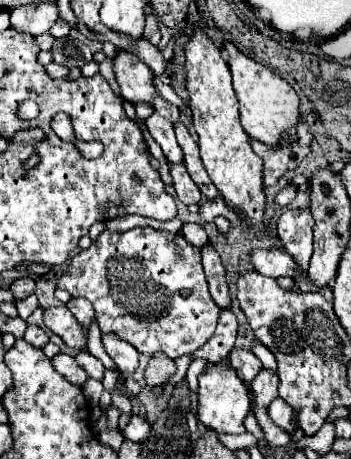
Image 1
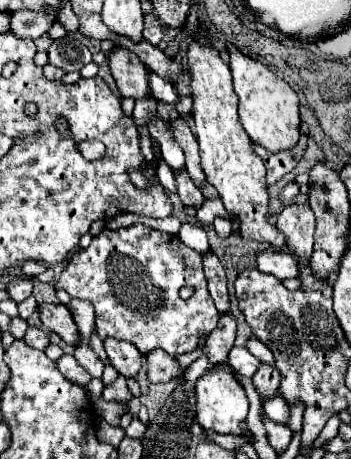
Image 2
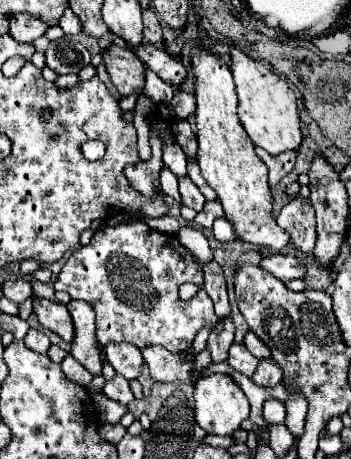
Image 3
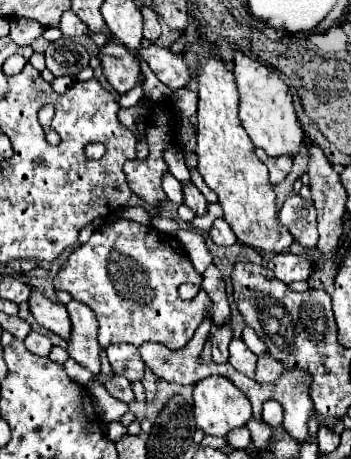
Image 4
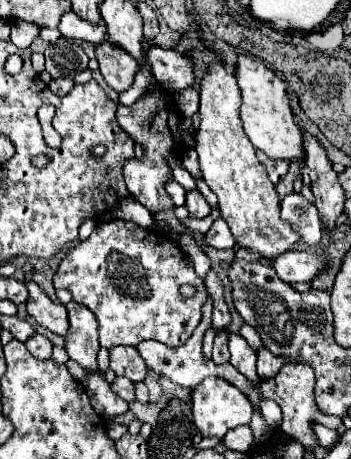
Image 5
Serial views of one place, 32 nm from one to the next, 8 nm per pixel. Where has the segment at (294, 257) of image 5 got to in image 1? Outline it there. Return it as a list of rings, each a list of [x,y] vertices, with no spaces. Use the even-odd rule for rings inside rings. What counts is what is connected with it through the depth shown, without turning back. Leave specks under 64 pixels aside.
[[[254,248],[250,252],[252,268],[262,276],[294,276],[296,264],[282,248]]]

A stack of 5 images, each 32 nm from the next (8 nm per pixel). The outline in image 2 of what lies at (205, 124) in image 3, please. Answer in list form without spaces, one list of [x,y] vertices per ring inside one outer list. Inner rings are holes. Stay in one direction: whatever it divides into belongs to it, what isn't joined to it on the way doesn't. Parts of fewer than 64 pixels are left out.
[[[194,40],[188,46],[188,72],[192,88],[192,118],[196,124],[200,160],[208,182],[218,190],[226,210],[240,222],[238,230],[246,238],[270,242],[276,250],[284,246],[284,236],[268,222],[268,192],[266,192],[266,168],[252,148],[252,140],[246,136],[238,120],[238,100],[232,88],[232,74],[228,64],[220,58],[220,52],[210,44]]]

